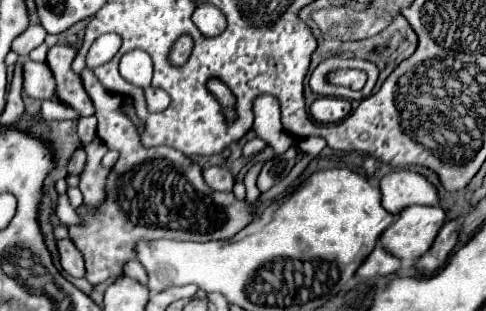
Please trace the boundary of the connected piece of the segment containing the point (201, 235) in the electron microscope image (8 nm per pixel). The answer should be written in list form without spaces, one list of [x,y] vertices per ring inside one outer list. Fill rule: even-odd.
[[[114,33],[100,35],[86,57],[88,69],[82,73],[84,87],[94,101],[96,117],[98,117],[98,137],[106,143],[108,149],[116,149],[120,153],[118,163],[106,181],[106,201],[98,209],[98,213],[88,213],[82,205],[78,215],[84,219],[84,225],[70,227],[70,239],[84,255],[86,263],[86,279],[92,285],[104,283],[108,277],[122,275],[122,265],[130,259],[136,259],[134,243],[140,239],[182,239],[182,241],[218,241],[230,239],[238,231],[242,231],[256,213],[256,207],[276,199],[282,195],[298,175],[304,171],[304,161],[298,163],[292,173],[280,181],[270,191],[262,193],[256,203],[238,201],[232,193],[220,193],[210,189],[202,179],[202,169],[184,153],[172,147],[144,147],[140,143],[140,133],[124,113],[122,95],[110,93],[96,79],[92,69],[96,65],[112,59],[120,49],[120,37]]]

